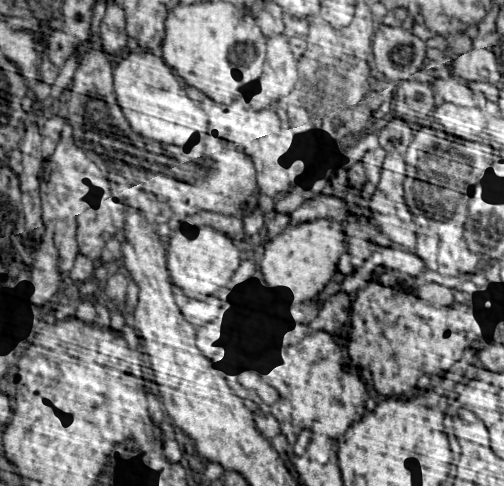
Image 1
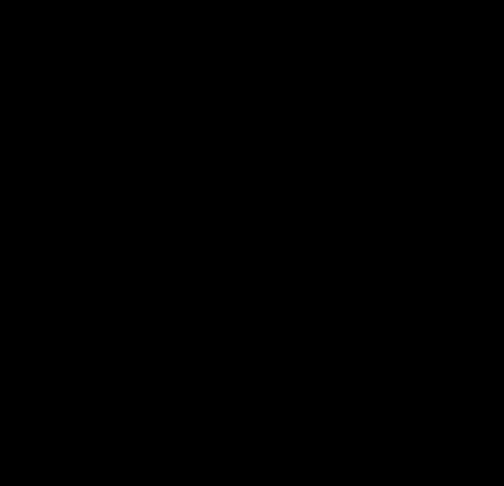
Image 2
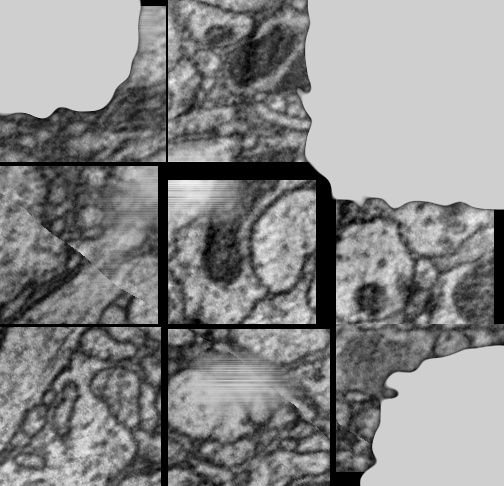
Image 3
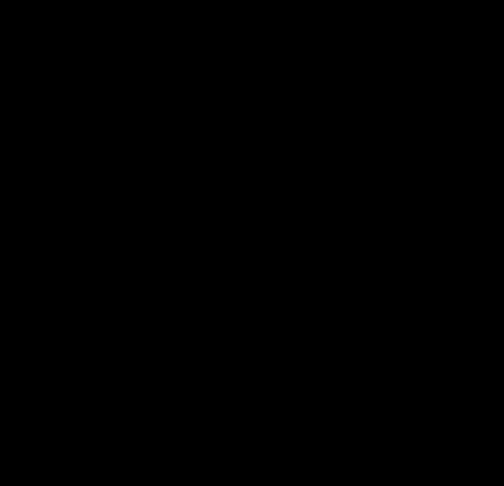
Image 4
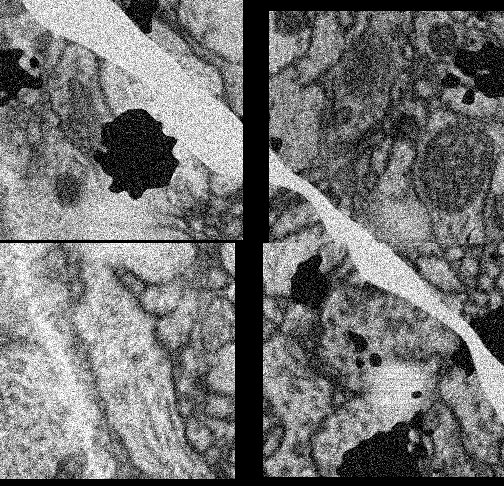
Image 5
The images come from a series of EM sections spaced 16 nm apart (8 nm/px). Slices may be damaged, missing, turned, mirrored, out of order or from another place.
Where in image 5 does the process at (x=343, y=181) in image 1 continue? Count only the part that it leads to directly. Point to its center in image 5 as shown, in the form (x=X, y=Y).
(x=280, y=257)

